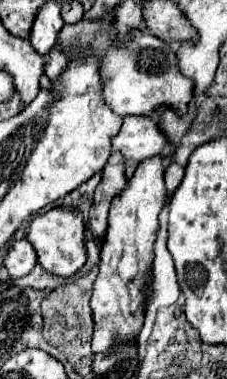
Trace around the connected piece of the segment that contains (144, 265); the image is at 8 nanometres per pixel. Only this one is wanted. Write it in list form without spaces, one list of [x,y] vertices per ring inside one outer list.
[[[163,157],[145,159],[135,175],[127,181],[123,193],[115,197],[109,213],[109,229],[101,247],[99,275],[93,285],[91,297],[92,319],[95,333],[92,351],[107,353],[121,343],[127,343],[143,327],[143,289],[147,271],[153,263],[155,231],[159,227],[159,211],[165,205],[165,181],[163,181]]]

